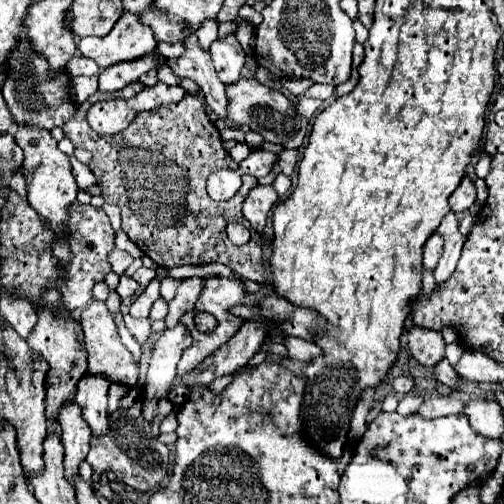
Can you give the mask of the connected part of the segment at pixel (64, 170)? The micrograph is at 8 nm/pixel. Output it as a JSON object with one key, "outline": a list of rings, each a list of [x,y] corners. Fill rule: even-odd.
{"outline":[[[17,124],[17,130],[15,130],[15,142],[17,146],[21,146],[23,150],[23,176],[25,176],[25,182],[27,182],[27,198],[29,198],[29,204],[49,222],[51,230],[55,230],[57,234],[57,242],[55,242],[55,256],[67,264],[71,260],[71,252],[67,248],[67,228],[65,228],[65,222],[67,222],[67,206],[71,202],[75,202],[77,198],[77,184],[75,184],[75,178],[71,174],[71,164],[69,164],[69,156],[63,154],[59,148],[57,148],[57,140],[49,134],[49,130],[45,128],[39,128],[39,126],[25,126],[25,124]]]}

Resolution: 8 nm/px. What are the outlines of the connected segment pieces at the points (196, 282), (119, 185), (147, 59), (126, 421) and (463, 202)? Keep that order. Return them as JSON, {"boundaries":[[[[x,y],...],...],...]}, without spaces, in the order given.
{"boundaries":[[[[187,278],[181,280],[179,288],[177,288],[177,296],[169,302],[169,312],[165,316],[165,324],[167,328],[175,328],[179,324],[179,318],[193,310],[195,302],[199,300],[199,294],[203,290],[203,280],[201,278]]],[[[187,92],[179,102],[141,112],[123,132],[109,136],[91,130],[87,124],[87,108],[81,104],[75,116],[63,124],[63,132],[75,148],[85,148],[93,154],[89,168],[97,176],[101,196],[105,202],[121,208],[123,230],[157,266],[175,268],[221,262],[249,280],[263,282],[261,236],[251,230],[249,244],[235,246],[225,234],[229,222],[247,224],[241,214],[241,204],[249,190],[257,186],[257,178],[243,174],[239,192],[227,202],[215,202],[207,196],[205,182],[209,174],[221,168],[237,170],[239,166],[223,150],[219,132],[207,120],[205,106],[195,94]]],[[[143,56],[143,60],[135,60],[127,64],[115,64],[113,68],[107,68],[99,74],[99,92],[123,90],[127,84],[135,82],[143,72],[157,68],[157,64],[159,62],[153,56]]],[[[137,400],[135,406],[131,406],[131,408],[115,410],[109,416],[109,420],[111,420],[111,432],[107,436],[103,436],[103,440],[95,440],[95,444],[91,444],[91,452],[87,454],[87,462],[91,464],[91,468],[99,474],[111,470],[117,476],[117,480],[127,482],[137,492],[149,492],[149,490],[157,488],[169,474],[167,472],[169,448],[165,444],[161,444],[153,436],[151,426],[147,422],[143,422],[141,400]]],[[[465,176],[465,178],[461,180],[461,184],[457,186],[457,190],[449,196],[449,204],[451,204],[451,210],[453,210],[455,214],[459,214],[459,212],[469,210],[473,202],[475,202],[475,186],[473,186],[473,182]]]]}

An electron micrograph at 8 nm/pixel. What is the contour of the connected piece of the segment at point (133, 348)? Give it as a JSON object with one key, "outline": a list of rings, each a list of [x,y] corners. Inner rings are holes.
{"outline":[[[117,314],[117,320],[115,320],[115,322],[119,322],[119,324],[117,324],[117,328],[119,328],[119,336],[123,344],[132,354],[135,363],[139,365],[142,354],[141,347],[133,336],[129,334],[129,331],[125,330],[125,326],[123,326],[123,320],[121,320],[121,318],[123,318],[123,314]]]}

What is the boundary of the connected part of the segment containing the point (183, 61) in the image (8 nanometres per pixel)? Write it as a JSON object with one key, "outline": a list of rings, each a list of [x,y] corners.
{"outline":[[[189,36],[185,42],[185,54],[181,58],[169,60],[169,68],[175,72],[175,76],[181,78],[193,78],[199,88],[205,94],[207,106],[213,108],[213,112],[225,120],[227,128],[237,128],[233,120],[227,118],[227,96],[225,96],[225,86],[221,80],[215,76],[215,68],[211,68],[211,56],[203,52],[197,44],[197,36]]]}

